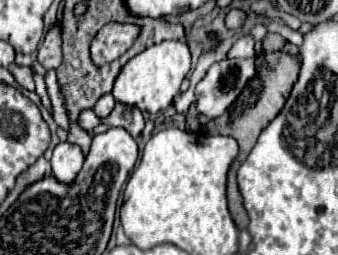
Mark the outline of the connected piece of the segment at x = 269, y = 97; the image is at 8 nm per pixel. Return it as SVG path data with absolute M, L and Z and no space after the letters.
M273 51L273 53L259 53L255 57L255 69L257 75L247 83L245 91L237 97L237 101L229 107L229 111L223 115L223 119L219 119L219 127L223 135L233 137L239 143L239 155L233 161L231 169L229 169L229 183L227 183L227 199L229 199L229 211L233 215L233 221L237 223L239 229L245 229L249 219L247 219L247 211L243 207L243 197L239 195L239 185L237 185L237 169L239 165L247 159L247 155L251 153L259 133L263 127L269 125L269 121L281 111L283 103L287 101L291 87L299 75L299 57L297 55L289 55L285 51Z

